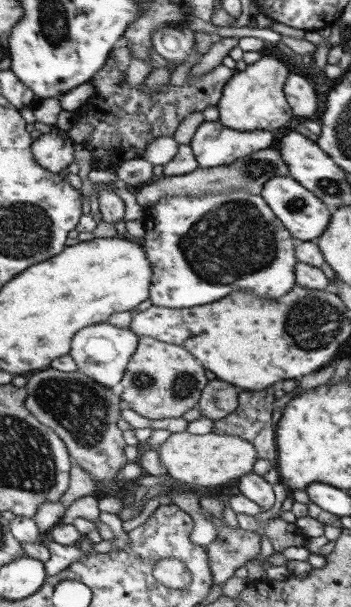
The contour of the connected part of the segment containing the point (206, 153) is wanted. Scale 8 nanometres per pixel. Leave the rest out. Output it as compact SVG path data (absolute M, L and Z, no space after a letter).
M203 121L189 141L199 167L218 167L273 144L275 136L267 130L239 132L225 128L219 121Z

